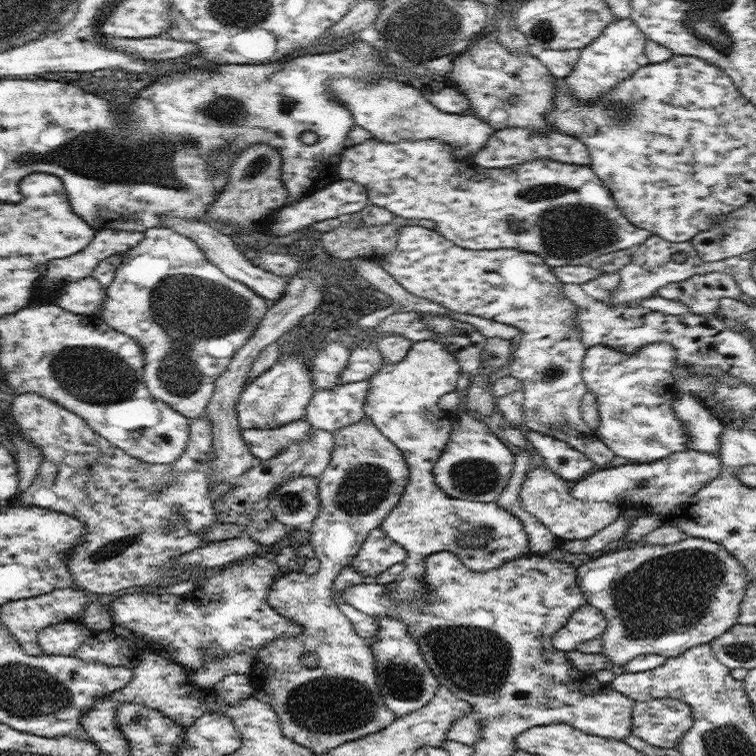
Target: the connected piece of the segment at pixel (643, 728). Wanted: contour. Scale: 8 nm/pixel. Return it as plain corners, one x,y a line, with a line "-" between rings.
658,698
646,702
635,701
632,711
631,734
661,749
676,749
678,741
692,726
690,706
675,698

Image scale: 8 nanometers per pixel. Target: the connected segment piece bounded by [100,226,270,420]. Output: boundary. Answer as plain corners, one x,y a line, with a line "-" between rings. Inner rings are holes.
166,226
152,227
146,230
145,237
122,257
120,266
116,269
114,280
106,291
106,299
102,306
102,321
106,325
114,328
118,333
128,335
142,347
144,353
144,380
147,389
154,398
158,398
169,404
176,412
185,416
186,420
198,419
205,416
205,408
215,389
216,379
220,378
230,366
233,356
240,350
240,347
246,344
246,340
252,336
260,320
266,316
270,310
270,302
258,296
251,288
245,284
226,276
214,263
211,263
206,255
200,250
200,247
186,235
178,234
178,231
172,230

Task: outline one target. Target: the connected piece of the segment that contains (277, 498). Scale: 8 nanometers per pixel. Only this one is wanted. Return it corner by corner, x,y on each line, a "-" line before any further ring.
301,474
269,494
269,507
278,521
292,528
311,530
321,510
318,478

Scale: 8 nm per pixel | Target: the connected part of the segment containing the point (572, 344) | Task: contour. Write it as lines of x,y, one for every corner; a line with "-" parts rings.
401,226
394,252
379,259
381,267
391,274
409,293
419,298
441,304
442,307
461,314
516,326
522,331
522,340
512,356
510,376
523,384
523,409
526,428
540,432
548,438
566,442
582,451
595,464
604,466
615,454
606,447
581,417
580,401
589,391
582,378
583,361
587,346
580,342
580,332
574,328
576,306
566,298
564,283
553,273
542,256
522,252
520,249
470,250
444,238
436,229
422,226

